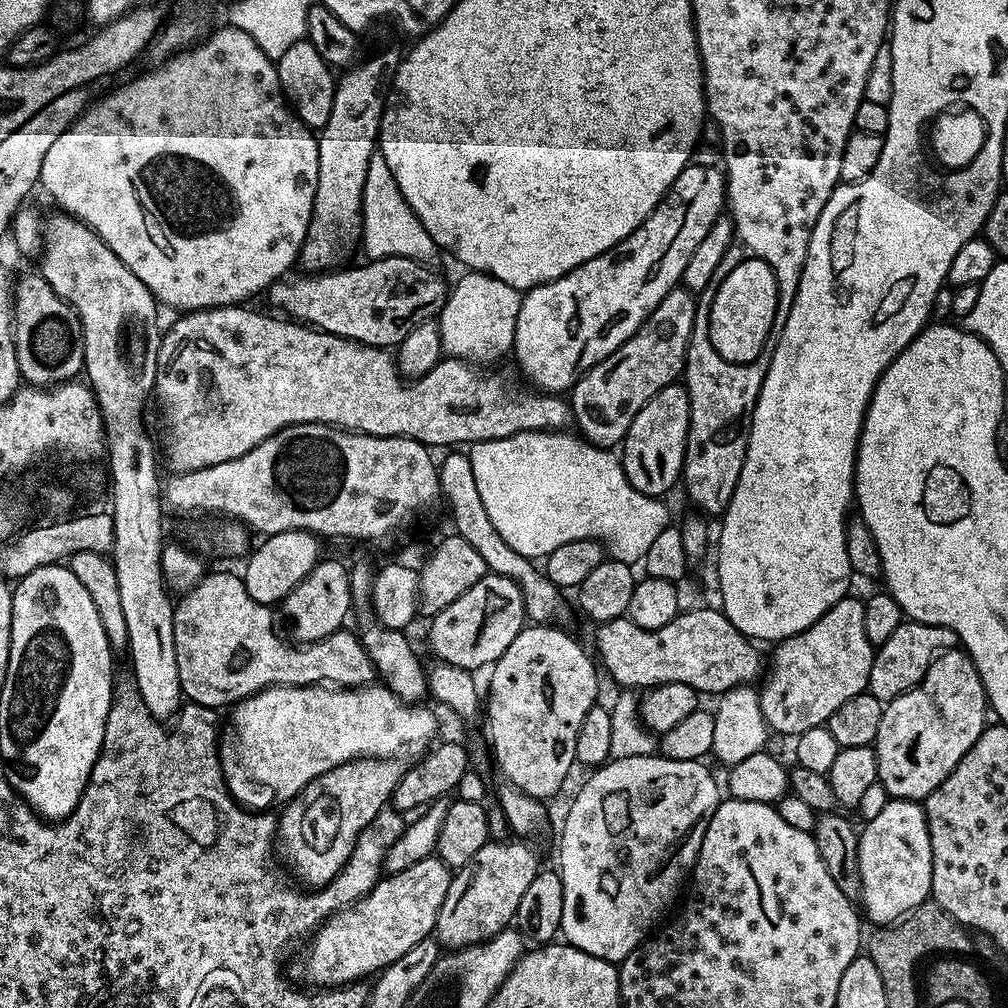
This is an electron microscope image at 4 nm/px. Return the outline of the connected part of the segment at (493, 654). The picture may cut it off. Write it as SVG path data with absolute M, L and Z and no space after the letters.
M489 574L474 582L470 590L450 602L437 616L431 617L431 622L430 645L437 661L469 670L487 669L525 628L524 596L508 576Z

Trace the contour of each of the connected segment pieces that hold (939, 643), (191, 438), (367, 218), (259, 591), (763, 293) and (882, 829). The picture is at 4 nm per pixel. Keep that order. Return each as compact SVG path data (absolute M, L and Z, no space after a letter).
M901 622L898 630L894 630L894 634L890 634L890 638L886 638L886 642L875 649L866 691L881 702L898 698L915 688L928 673L932 663L943 652L953 651L957 644L954 630L949 628L937 624Z
M229 306L227 308L202 308L198 312L190 312L179 317L181 320L176 320L172 324L172 329L163 333L160 341L160 353L158 354L158 362L156 363L156 387L154 389L155 399L160 399L160 416L164 419L164 454L162 450L162 460L168 463L168 472L175 474L178 472L193 472L199 468L205 468L206 466L218 466L222 462L230 462L234 458L242 458L242 454L246 454L250 450L254 450L264 440L268 440L272 437L275 432L280 432L284 428L290 427L292 424L331 424L335 427L345 429L349 432L363 432L365 436L409 436L412 440L417 440L419 444L426 444L429 446L435 446L435 444L452 444L448 446L471 446L478 443L480 440L497 440L498 438L506 438L507 436L513 436L519 432L542 432L545 430L560 430L565 427L564 424L569 423L570 420L570 408L567 403L564 404L559 395L556 394L537 394L535 391L527 392L524 388L519 388L516 384L511 384L508 380L503 380L500 376L479 376L476 371L473 370L465 361L458 360L455 358L444 358L441 359L439 364L434 366L434 370L430 370L425 376L413 379L411 382L405 383L400 375L399 368L396 367L396 361L391 351L383 348L376 348L373 344L359 344L357 340L347 340L344 336L335 336L329 332L321 332L312 326L305 326L300 322L293 322L288 318L280 318L284 320L275 320L272 316L267 316L264 312L251 312L248 306Z
M382 155L370 158L370 170L366 170L366 186L364 187L364 206L362 209L362 248L372 258L381 256L404 256L408 260L427 261L427 256L438 252L435 241L422 226L422 222L414 214L406 198L400 193L394 174Z
M299 530L274 532L261 540L264 541L257 546L256 553L247 557L248 565L245 566L244 572L242 571L242 579L254 602L276 606L279 600L286 599L292 591L295 593L300 583L312 573L312 568L318 563L318 557L321 555L321 541L313 533Z
M747 258L724 276L708 309L708 337L718 354L731 364L749 364L762 354L766 338L772 335L774 314L780 293L776 291L776 275L772 267L759 258Z
M892 798L886 806L882 806L882 814L867 821L863 827L864 833L862 830L858 836L856 856L862 912L867 919L869 916L873 920L873 925L891 926L921 907L932 891L932 847L928 820L917 801Z

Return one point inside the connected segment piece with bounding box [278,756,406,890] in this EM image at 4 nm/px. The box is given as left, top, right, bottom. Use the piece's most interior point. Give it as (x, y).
(319, 827)

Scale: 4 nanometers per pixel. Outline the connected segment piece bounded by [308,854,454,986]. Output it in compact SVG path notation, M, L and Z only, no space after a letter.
M433 854L414 862L414 866L406 866L406 870L377 880L365 896L355 901L354 906L333 912L311 937L309 978L320 984L316 986L348 986L360 982L363 976L379 973L402 958L406 950L418 946L418 942L435 933L436 919L453 879L453 869Z

